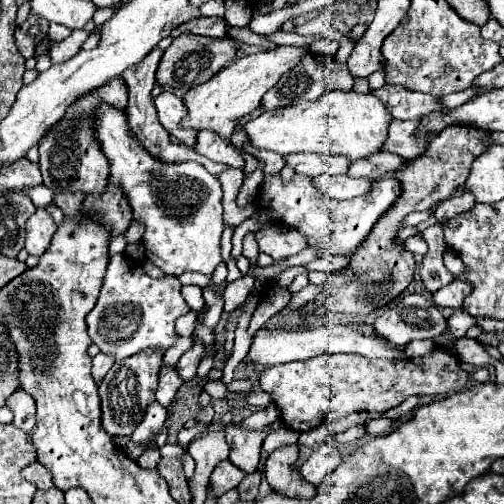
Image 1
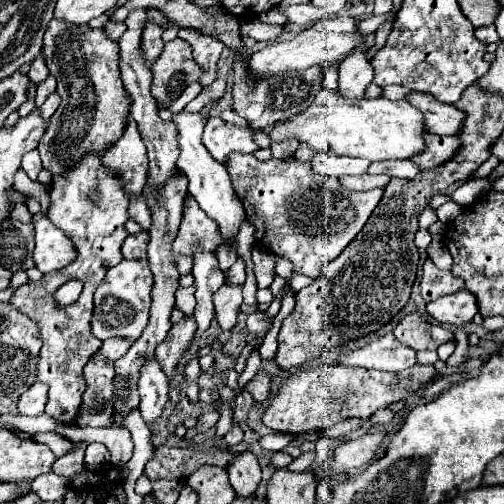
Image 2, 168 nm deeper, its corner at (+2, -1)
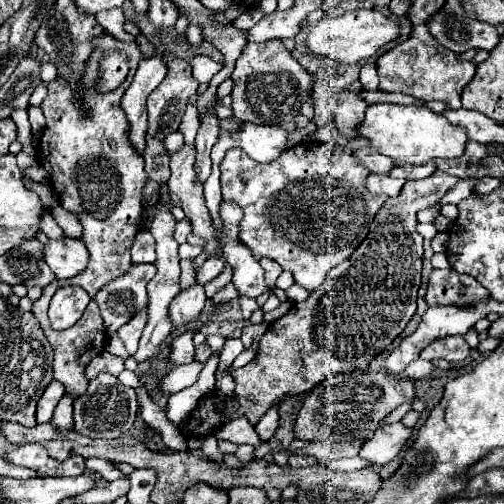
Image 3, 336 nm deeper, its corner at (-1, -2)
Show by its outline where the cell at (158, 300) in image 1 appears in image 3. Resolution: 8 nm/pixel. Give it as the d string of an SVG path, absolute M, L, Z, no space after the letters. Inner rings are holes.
M143 263L133 265L123 277L113 279L109 285L105 285L97 295L95 301L101 309L101 317L105 323L105 331L117 333L129 317L143 311L145 305L149 305L147 295L147 283L155 277L155 265Z

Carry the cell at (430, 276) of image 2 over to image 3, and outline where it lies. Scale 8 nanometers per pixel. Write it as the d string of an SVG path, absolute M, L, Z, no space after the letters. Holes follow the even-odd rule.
M433 269L425 301L427 305L471 305L487 299L489 291L477 283L475 277L461 275L449 269Z

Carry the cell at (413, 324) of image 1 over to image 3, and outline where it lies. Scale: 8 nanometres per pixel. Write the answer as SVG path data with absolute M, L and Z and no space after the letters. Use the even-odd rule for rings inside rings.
M453 335L453 337L443 337L437 341L431 341L423 351L421 357L427 361L437 361L437 359L447 359L451 363L461 363L469 357L469 345L463 339L463 335Z

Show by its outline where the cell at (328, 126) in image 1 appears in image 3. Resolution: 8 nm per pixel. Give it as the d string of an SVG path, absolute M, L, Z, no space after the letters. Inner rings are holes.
M379 103L369 105L363 123L357 127L357 137L367 139L373 149L387 155L395 165L423 165L433 159L453 159L465 149L467 135L461 127L451 125L443 115L433 113L421 105L395 105Z

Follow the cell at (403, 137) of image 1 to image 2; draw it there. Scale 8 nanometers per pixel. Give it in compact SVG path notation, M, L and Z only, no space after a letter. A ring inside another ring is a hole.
M430 134L426 136L426 152L414 156L412 160L422 168L422 170L432 170L438 168L440 164L446 164L456 156L456 152L462 148L462 142L456 136L438 136Z

